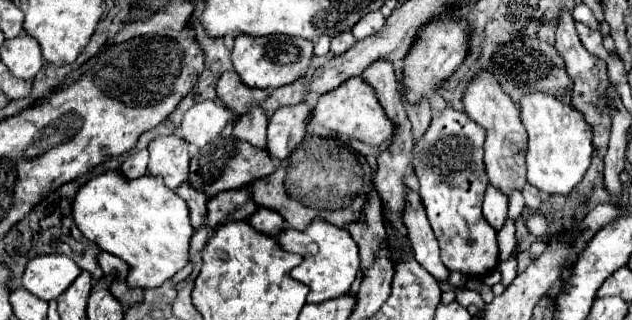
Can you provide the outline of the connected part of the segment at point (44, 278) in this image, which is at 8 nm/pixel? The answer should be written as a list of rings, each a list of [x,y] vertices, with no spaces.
[[[37,255],[33,257],[23,273],[23,287],[33,295],[51,301],[57,299],[79,275],[81,269],[67,255]]]

